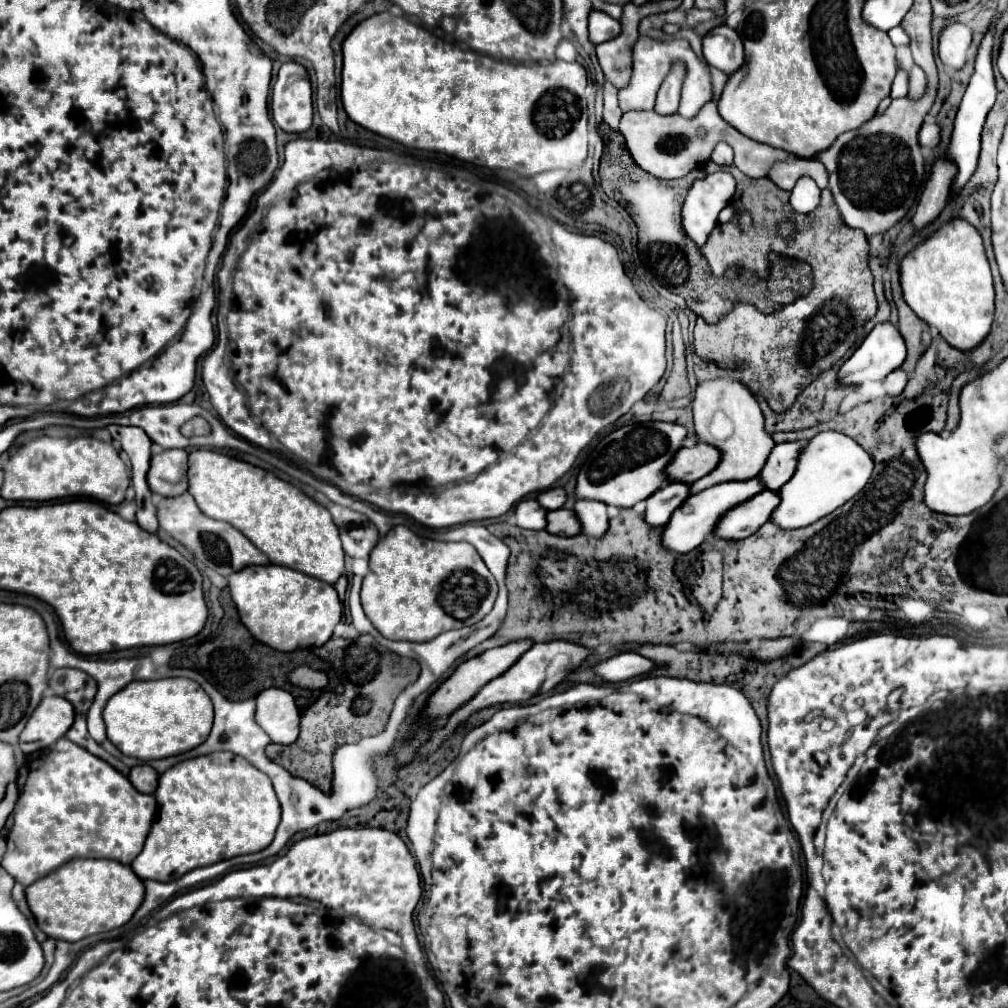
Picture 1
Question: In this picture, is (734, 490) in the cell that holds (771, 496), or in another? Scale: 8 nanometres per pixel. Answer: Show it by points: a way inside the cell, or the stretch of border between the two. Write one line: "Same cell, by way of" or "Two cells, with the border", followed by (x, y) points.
Two cells, with the border (714, 534), (717, 523), (719, 523), (727, 511), (738, 507), (741, 503), (746, 503), (755, 495), (766, 491), (766, 489)

